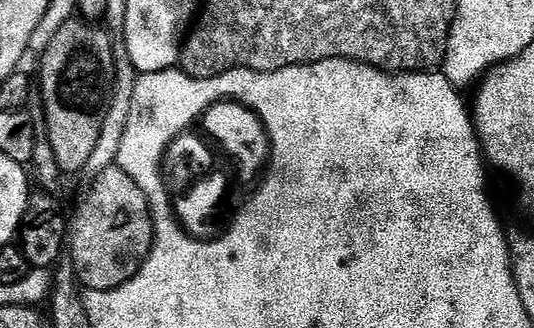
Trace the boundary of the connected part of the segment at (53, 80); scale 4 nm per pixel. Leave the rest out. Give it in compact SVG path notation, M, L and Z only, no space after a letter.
M75 18L64 22L40 60L40 87L56 158L64 173L81 173L100 142L106 113L110 111L115 85L113 38L101 23Z

